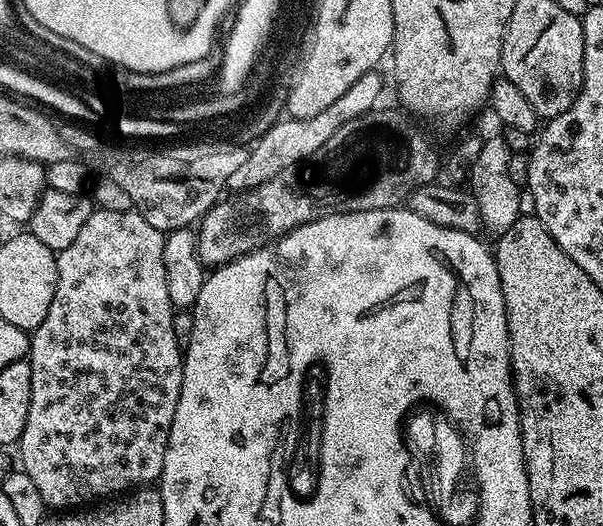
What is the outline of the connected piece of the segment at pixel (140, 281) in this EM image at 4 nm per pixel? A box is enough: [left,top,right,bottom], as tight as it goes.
[17,208,183,510]

